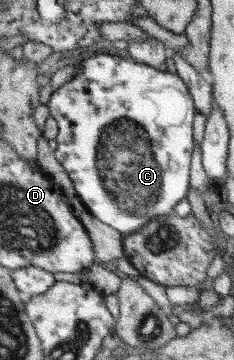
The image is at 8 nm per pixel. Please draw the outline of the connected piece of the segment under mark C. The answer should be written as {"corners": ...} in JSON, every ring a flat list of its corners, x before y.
{"corners":[[101,54,91,56,81,62,82,72,72,79,70,83,62,85,54,91,51,101,47,103,50,115,57,121,58,135,56,136,56,158,59,163,67,170,67,174,73,181,78,196,85,202,89,211,96,215,107,225,118,229,123,235,133,234,147,225,152,219,165,217,169,214,175,214,173,209,175,205,185,199,189,194,191,185,191,168,194,157,195,137,193,137,193,121,195,121,196,103,194,96,190,92,187,83,177,73,161,71,156,67,139,63,133,58,118,57,112,54]]}

